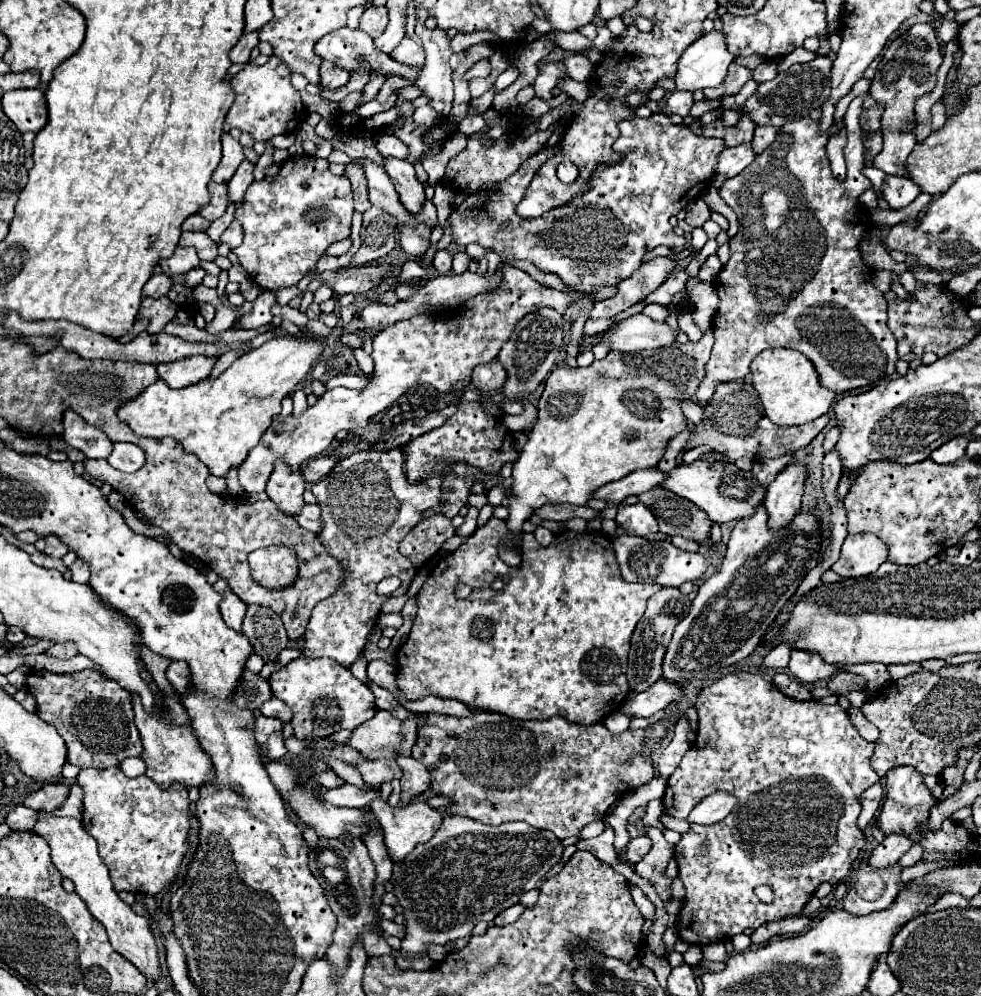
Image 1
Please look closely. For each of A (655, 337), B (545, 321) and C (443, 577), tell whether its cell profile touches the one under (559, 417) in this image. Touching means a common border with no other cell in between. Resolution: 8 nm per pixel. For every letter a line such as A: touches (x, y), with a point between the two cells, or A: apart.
A: touches (641, 350)
B: touches (551, 371)
C: touches (510, 541)

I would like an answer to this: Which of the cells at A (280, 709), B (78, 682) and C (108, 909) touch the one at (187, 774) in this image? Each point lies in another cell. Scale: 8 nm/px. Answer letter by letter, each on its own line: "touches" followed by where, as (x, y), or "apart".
A: apart
B: touches (135, 725)
C: apart

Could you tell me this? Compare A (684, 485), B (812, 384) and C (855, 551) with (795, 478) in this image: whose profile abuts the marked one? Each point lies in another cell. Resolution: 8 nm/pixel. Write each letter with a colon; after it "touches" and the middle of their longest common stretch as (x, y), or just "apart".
A: touches (765, 495)
B: apart
C: apart

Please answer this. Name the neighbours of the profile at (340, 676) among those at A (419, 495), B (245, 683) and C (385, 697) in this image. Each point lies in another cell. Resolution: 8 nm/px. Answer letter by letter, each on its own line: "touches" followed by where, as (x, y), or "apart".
A: touches (328, 657)
B: touches (270, 686)
C: touches (373, 694)

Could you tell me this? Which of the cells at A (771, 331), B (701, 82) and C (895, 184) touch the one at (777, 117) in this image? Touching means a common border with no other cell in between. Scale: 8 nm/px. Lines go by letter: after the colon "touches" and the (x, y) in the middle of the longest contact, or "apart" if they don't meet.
A: touches (792, 120)
B: apart
C: apart

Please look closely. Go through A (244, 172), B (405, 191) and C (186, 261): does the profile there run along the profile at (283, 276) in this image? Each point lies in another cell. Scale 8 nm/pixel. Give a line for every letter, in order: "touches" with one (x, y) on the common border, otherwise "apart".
A: touches (244, 194)
B: apart
C: apart

